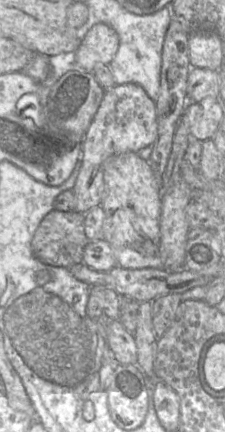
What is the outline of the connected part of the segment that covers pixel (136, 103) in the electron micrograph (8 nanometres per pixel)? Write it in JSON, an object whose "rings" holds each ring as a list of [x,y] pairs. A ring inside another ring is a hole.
{"rings":[[[134,83],[114,86],[105,91],[94,118],[82,141],[82,161],[72,191],[75,196],[74,211],[85,214],[100,206],[104,198],[104,163],[115,154],[137,153],[153,146],[158,138],[156,103],[144,89]]]}

